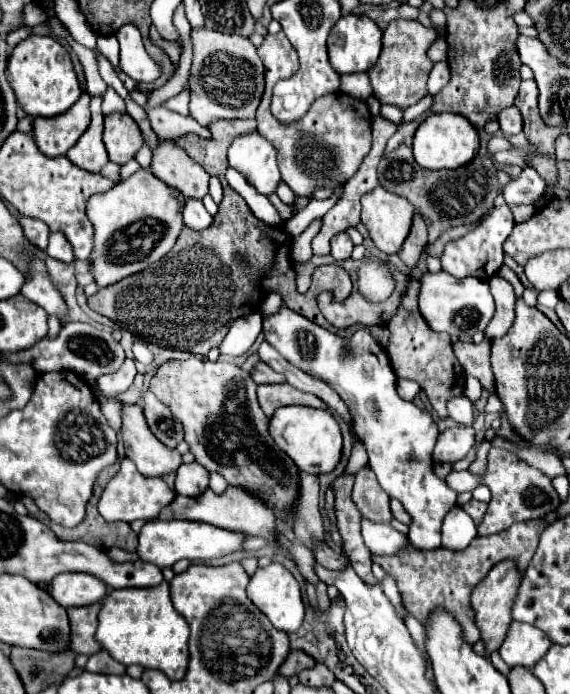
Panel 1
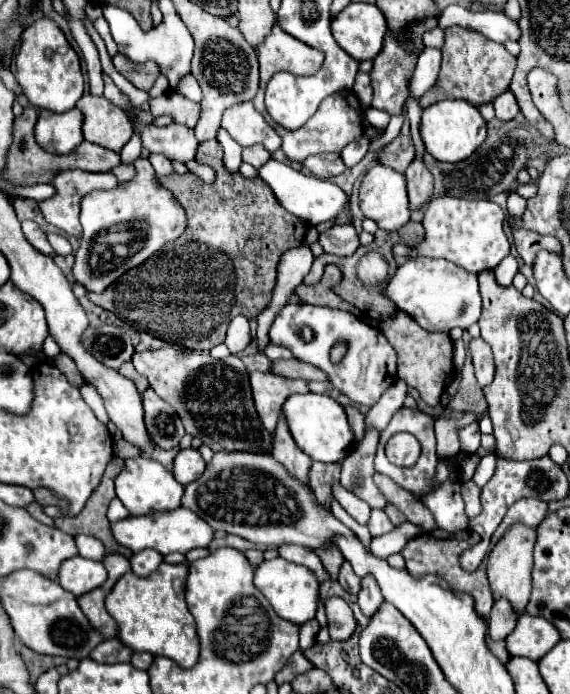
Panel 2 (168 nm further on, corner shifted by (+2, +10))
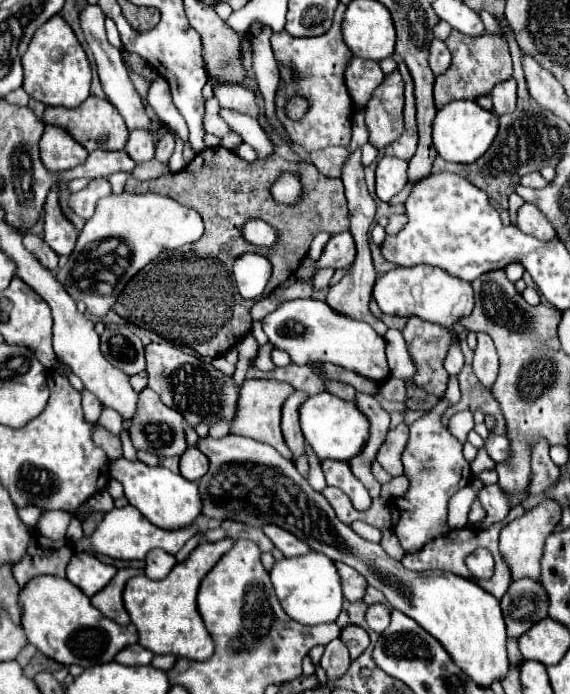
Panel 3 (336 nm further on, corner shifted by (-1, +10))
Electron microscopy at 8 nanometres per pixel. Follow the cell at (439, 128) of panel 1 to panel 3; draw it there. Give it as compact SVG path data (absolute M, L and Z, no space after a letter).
M453 101L437 111L433 121L433 145L445 161L475 163L493 143L499 131L499 117L493 111L485 111L475 101Z

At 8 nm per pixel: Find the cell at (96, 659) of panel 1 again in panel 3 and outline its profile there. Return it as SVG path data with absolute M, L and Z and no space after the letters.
M139 643L123 649L119 653L119 657L115 657L115 661L119 661L121 665L149 665L153 659L153 653L145 647L141 647Z

